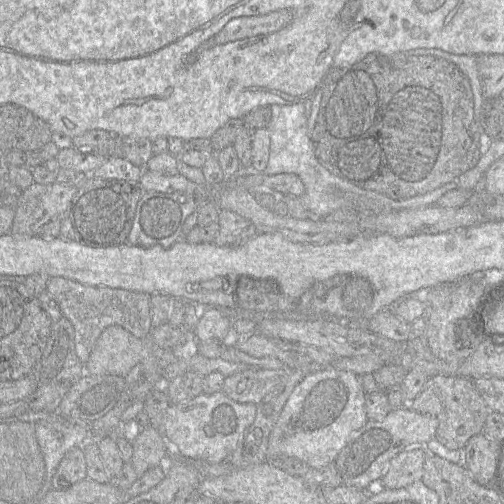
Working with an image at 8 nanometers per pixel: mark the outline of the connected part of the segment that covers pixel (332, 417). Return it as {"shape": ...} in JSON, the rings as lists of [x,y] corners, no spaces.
{"shape":[[[323,367],[307,373],[293,389],[270,432],[268,461],[290,456],[316,471],[334,463],[351,436],[369,420],[365,398],[359,376],[353,372]]]}

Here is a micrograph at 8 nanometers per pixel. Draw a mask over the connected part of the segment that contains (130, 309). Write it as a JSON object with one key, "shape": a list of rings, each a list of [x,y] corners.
{"shape":[[[50,277],[45,291],[54,298],[62,316],[72,324],[76,355],[82,364],[87,362],[95,342],[107,327],[121,326],[137,338],[147,338],[153,328],[150,295],[146,293],[89,286],[63,277]]]}

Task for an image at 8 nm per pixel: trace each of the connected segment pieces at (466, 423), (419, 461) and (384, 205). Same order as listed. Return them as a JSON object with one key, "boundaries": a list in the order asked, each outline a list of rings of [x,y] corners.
{"boundaries":[[[[438,374],[429,377],[422,391],[408,404],[414,411],[438,420],[435,438],[450,450],[463,449],[472,436],[482,433],[491,412],[476,389],[474,380],[460,376]]],[[[413,446],[394,457],[378,487],[399,489],[422,480],[427,457],[425,446]]],[[[303,103],[291,105],[271,105],[272,119],[267,126],[270,134],[270,156],[266,169],[267,175],[295,174],[303,182],[305,192],[299,197],[302,205],[312,214],[308,219],[322,219],[337,210],[393,211],[425,207],[436,202],[448,191],[458,188],[457,181],[452,181],[430,191],[402,200],[393,200],[380,193],[365,190],[344,180],[324,168],[316,158],[314,144],[309,137],[307,117]]]]}

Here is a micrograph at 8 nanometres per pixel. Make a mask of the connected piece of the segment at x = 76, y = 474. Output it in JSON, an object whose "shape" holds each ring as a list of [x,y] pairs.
{"shape":[[[82,446],[71,448],[62,458],[52,478],[52,489],[64,490],[86,478],[86,462]]]}

